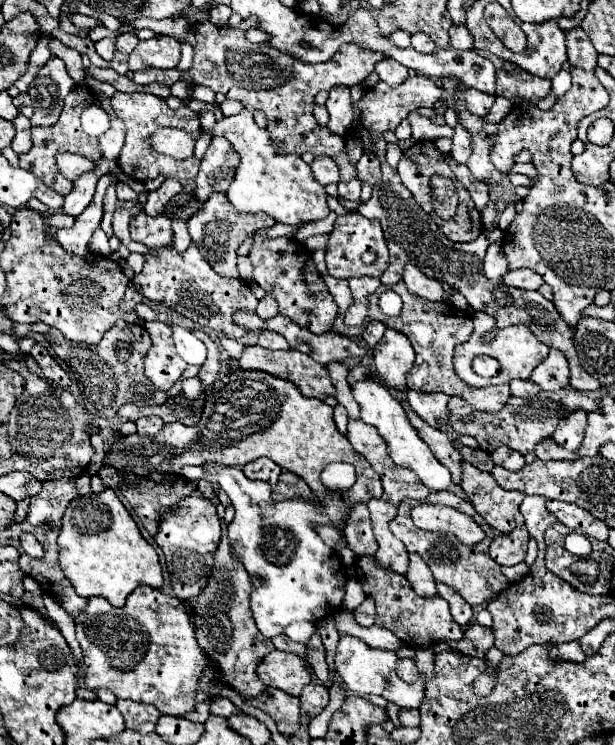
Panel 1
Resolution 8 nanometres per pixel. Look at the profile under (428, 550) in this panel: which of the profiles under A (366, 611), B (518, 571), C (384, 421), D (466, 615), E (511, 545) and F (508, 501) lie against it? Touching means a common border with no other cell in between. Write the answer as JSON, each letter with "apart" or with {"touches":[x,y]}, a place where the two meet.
{"A":"apart","B":{"touches":[505,575]},"C":{"touches":[439,490]},"D":{"touches":[457,592]},"E":{"touches":[490,554]},"F":{"touches":[482,517]}}

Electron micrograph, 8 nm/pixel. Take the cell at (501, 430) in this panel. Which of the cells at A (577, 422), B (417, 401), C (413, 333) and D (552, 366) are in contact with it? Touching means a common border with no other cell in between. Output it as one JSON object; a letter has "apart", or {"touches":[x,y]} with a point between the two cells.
{"A":{"touches":[565,417]},"B":{"touches":[449,409]},"C":{"touches":[477,407]},"D":{"touches":[554,390]}}

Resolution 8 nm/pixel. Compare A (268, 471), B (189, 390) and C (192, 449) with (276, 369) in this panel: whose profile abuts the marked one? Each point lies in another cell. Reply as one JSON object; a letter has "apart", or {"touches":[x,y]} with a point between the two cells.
{"A":"apart","B":"apart","C":{"touches":[294,385]}}

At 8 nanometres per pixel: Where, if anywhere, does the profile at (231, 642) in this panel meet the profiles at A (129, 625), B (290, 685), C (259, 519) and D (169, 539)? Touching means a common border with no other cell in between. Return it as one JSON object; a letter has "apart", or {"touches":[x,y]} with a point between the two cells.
{"A":{"touches":[195,636]},"B":{"touches":[258,666]},"C":{"touches":[250,583]},"D":{"touches":[213,560]}}

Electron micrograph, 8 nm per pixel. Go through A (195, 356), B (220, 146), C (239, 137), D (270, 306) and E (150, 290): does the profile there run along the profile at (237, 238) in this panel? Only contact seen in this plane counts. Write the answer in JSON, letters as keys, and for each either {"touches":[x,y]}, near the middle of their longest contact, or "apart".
{"A":"apart","B":{"touches":[213,193]},"C":{"touches":[232,204]},"D":"apart","E":{"touches":[210,264]}}

